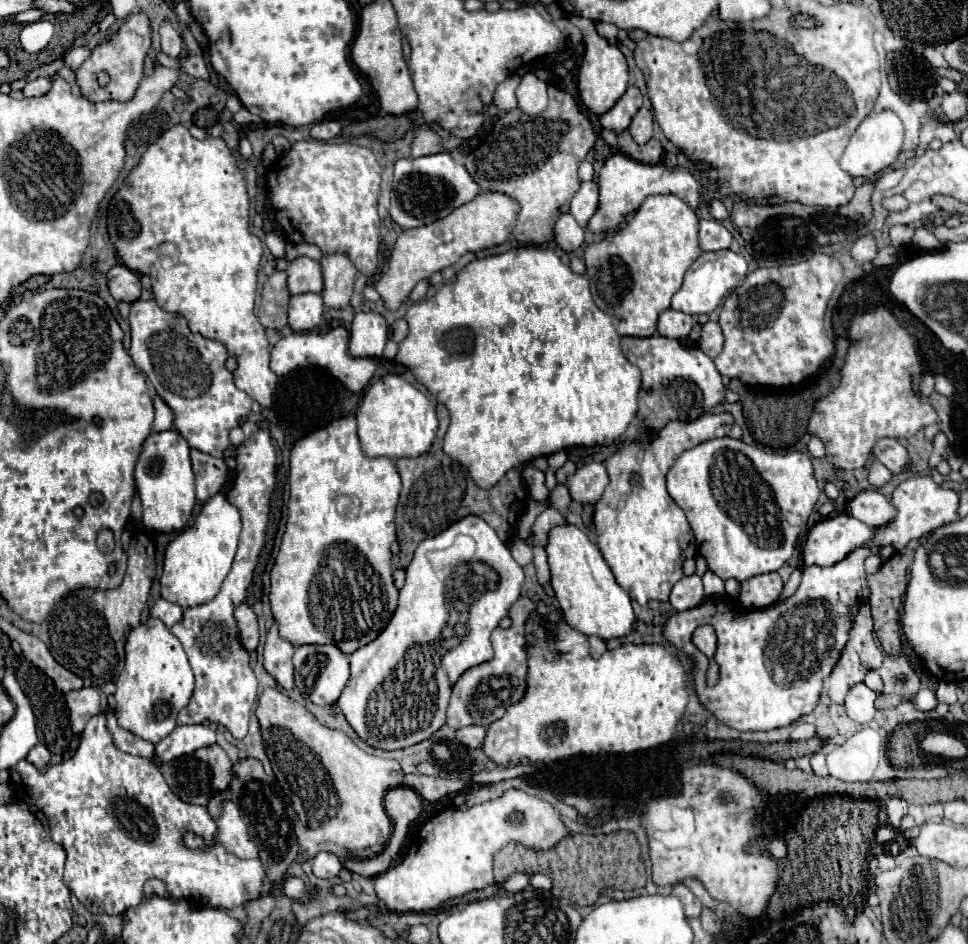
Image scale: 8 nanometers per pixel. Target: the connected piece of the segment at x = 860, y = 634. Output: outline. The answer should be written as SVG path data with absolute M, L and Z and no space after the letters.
M861 604L859 614L855 616L853 630L849 634L849 642L827 678L827 690L829 698L835 704L843 704L847 692L863 682L865 674L873 668L879 668L883 662L883 652L877 648L873 640L873 620L869 604Z

